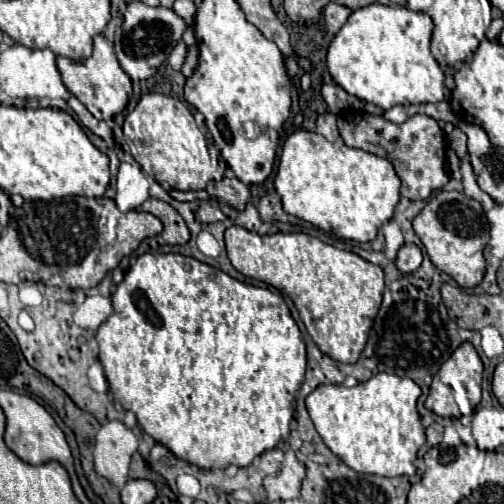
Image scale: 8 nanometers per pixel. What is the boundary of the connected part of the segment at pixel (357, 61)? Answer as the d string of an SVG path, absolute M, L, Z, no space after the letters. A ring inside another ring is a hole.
M373 2L369 6L357 8L345 26L335 34L329 52L327 52L327 68L333 80L345 88L349 94L377 104L389 110L395 104L427 104L427 102L443 102L449 100L451 92L445 86L445 76L435 58L429 52L429 40L433 32L433 20L423 12L413 12L405 6L391 6Z

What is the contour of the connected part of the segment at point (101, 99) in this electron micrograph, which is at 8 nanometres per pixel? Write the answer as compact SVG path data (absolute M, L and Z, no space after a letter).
M103 34L95 36L93 54L87 60L75 62L65 56L57 56L57 68L61 70L63 84L67 86L67 90L77 96L97 120L111 120L115 114L121 114L125 110L131 96L131 78L121 70L115 58L113 44L107 42Z

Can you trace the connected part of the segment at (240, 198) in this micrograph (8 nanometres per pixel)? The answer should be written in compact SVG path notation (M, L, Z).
M223 178L221 182L211 182L211 184L207 186L207 192L209 192L213 198L223 200L225 204L229 204L229 206L233 206L233 208L239 208L239 210L243 210L245 204L247 204L249 198L251 198L249 188L247 188L243 182L239 182L237 178Z

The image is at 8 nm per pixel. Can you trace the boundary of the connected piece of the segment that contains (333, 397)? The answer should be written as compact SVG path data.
M381 372L351 388L317 386L305 404L323 442L349 468L361 474L413 476L417 450L425 444L425 428L417 414L419 396L421 388L411 378Z

